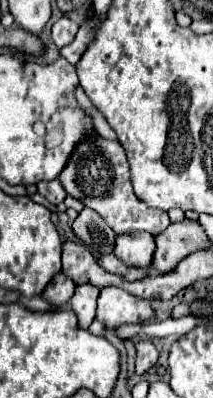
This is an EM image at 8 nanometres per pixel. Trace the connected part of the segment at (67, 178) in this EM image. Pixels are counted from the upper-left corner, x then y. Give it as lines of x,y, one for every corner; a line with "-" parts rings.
104,136
84,138
82,142
78,142
74,152
70,154
70,160
66,162
58,180
62,182
64,190
70,196
74,196
84,206
98,212
116,234
144,230
144,232
150,232
152,236
156,236
170,226
166,212
154,210
136,198
136,194
132,190
132,182
130,182
126,152
118,140
108,140

